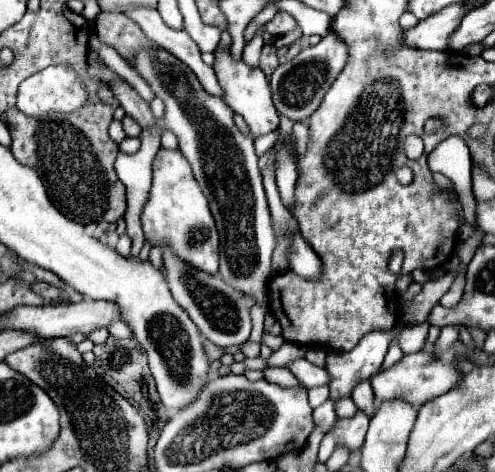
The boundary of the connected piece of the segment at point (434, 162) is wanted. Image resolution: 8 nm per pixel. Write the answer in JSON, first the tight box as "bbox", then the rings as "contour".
{"bbox":[427,135,477,226],"contour":[[[455,135],[447,137],[429,153],[427,161],[429,161],[429,169],[433,173],[441,173],[453,183],[453,187],[463,203],[465,221],[476,226],[477,203],[471,193],[471,157],[469,157],[469,149],[467,149],[465,141]]]}

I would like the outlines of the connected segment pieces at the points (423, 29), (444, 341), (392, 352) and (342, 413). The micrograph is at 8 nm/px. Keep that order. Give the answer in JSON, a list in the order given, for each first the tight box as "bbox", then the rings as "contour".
[{"bbox":[405,3,473,51],"contour":[[[453,3],[435,13],[433,17],[427,17],[425,21],[419,21],[417,27],[405,31],[405,43],[419,47],[419,49],[437,49],[447,51],[449,39],[461,25],[461,19],[465,13],[469,13],[473,7],[467,3]]]},{"bbox":[433,325,459,357],"contour":[[[447,325],[447,327],[443,327],[441,335],[439,335],[437,343],[435,343],[435,351],[433,351],[435,357],[441,357],[451,347],[451,343],[457,341],[457,339],[459,339],[459,325]]]},{"bbox":[381,345,403,371],"contour":[[[391,345],[388,349],[387,355],[385,355],[385,361],[383,361],[381,369],[385,371],[385,369],[393,367],[397,361],[401,361],[401,357],[403,357],[403,351],[401,351],[397,345]]]},{"bbox":[335,395,357,417],"contour":[[[347,395],[347,397],[341,397],[335,401],[335,411],[339,417],[351,417],[357,411],[357,407],[355,407],[353,399]]]}]

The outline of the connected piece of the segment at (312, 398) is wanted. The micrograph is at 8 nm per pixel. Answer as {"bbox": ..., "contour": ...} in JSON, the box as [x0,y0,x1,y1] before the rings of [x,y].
{"bbox":[309,385,329,407],"contour":[[[327,385],[309,389],[309,403],[311,403],[311,407],[317,407],[317,405],[325,403],[327,399],[329,399],[329,387]]]}

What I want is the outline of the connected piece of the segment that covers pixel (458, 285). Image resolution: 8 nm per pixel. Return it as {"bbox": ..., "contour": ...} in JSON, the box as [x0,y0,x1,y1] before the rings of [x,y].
{"bbox":[439,275,465,307],"contour":[[[459,275],[459,277],[455,279],[455,283],[451,285],[451,289],[441,297],[439,303],[441,303],[443,307],[453,307],[453,305],[457,305],[459,299],[461,299],[461,295],[463,295],[463,287],[465,287],[465,277]]]}

